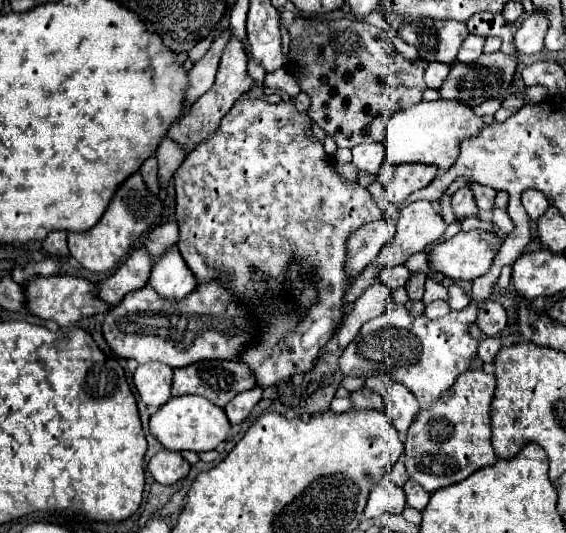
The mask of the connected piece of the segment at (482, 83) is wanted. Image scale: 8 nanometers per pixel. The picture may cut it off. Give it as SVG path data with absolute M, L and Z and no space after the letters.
M493 52L493 54L483 54L477 62L473 64L453 64L447 80L443 82L443 86L439 88L439 96L443 100L457 100L469 108L481 104L487 98L497 98L503 100L505 94L509 96L511 86L513 86L513 78L519 66L519 58L517 56L509 56L503 52Z

